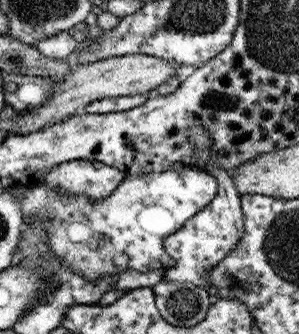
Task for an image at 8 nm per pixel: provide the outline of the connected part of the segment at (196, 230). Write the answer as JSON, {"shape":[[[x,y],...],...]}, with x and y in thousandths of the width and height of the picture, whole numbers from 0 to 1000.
{"shape":[[[639,380],[632,386],[639,431],[659,437],[652,473],[659,491],[672,497],[676,515],[692,515],[722,530],[729,548],[729,584],[686,620],[679,635],[656,638],[582,701],[559,707],[548,719],[548,751],[585,781],[585,802],[548,811],[548,835],[595,847],[632,847],[676,859],[702,877],[702,886],[729,886],[729,868],[696,844],[692,820],[702,802],[719,802],[736,778],[746,778],[763,751],[783,746],[786,731],[803,725],[803,710],[816,698],[816,653],[806,626],[806,584],[793,575],[783,551],[776,512],[756,512],[726,497],[726,488],[699,473],[706,449],[706,410],[689,383]]]}

